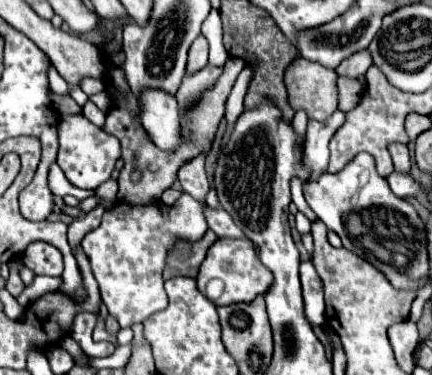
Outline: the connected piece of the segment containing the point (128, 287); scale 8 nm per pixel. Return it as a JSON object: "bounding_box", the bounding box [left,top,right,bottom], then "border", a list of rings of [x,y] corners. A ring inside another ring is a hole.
{"bounding_box":[81,193,207,329],"border":[[[183,193],[173,205],[165,205],[163,201],[147,205],[117,201],[105,211],[101,225],[83,237],[81,247],[89,257],[103,303],[107,305],[109,315],[117,319],[119,327],[125,329],[143,323],[149,315],[167,307],[167,295],[163,289],[165,255],[169,255],[169,247],[173,247],[177,239],[201,239],[205,231],[207,221],[201,203],[187,193]]]}

